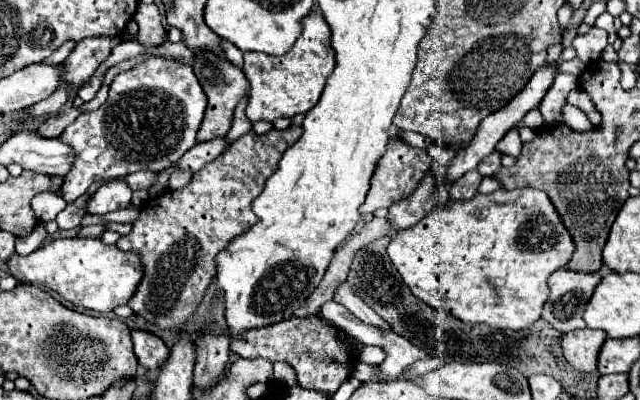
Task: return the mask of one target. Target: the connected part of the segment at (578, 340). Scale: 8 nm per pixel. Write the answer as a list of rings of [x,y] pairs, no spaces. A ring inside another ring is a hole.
[[[578,329],[562,335],[562,351],[572,369],[580,373],[592,373],[598,369],[598,355],[606,341],[606,333],[600,329]]]

